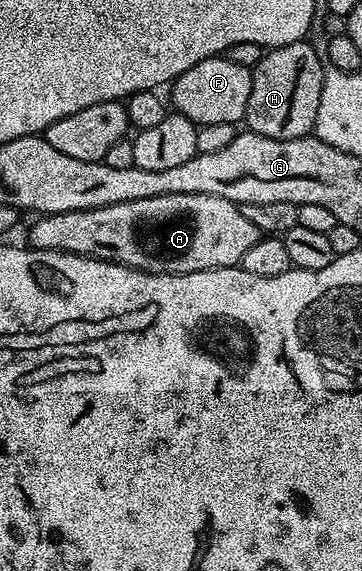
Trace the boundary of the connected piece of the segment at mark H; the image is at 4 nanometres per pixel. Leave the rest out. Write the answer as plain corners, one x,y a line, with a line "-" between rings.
310,41
269,48
253,67
252,97
248,97
245,126
269,139
305,139
316,125
324,59

